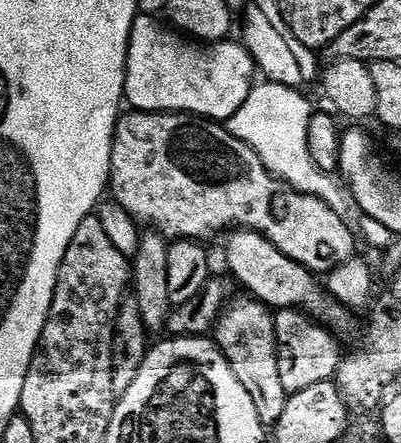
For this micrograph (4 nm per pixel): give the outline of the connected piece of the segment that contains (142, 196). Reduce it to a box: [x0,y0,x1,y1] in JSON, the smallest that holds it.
[109,110,357,274]

